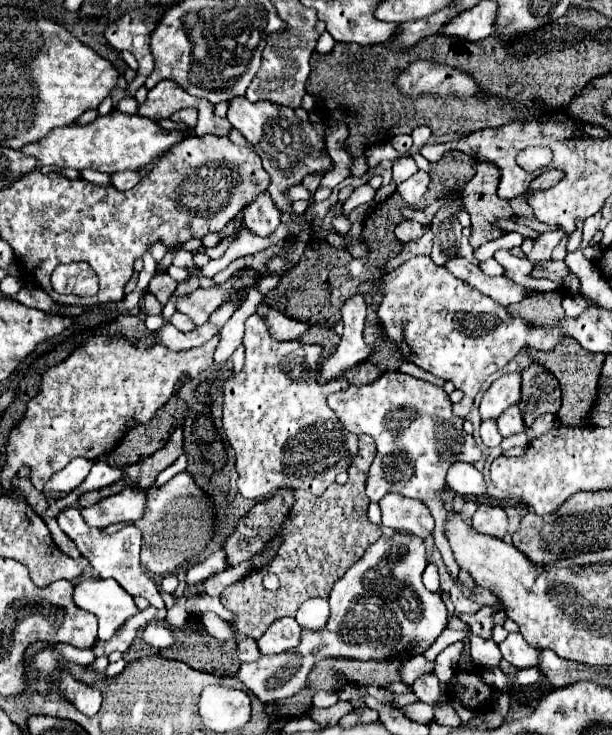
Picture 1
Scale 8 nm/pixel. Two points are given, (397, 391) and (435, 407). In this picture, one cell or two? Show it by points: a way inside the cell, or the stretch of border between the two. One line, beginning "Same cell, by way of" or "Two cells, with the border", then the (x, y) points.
Same cell, by way of (417, 400)

